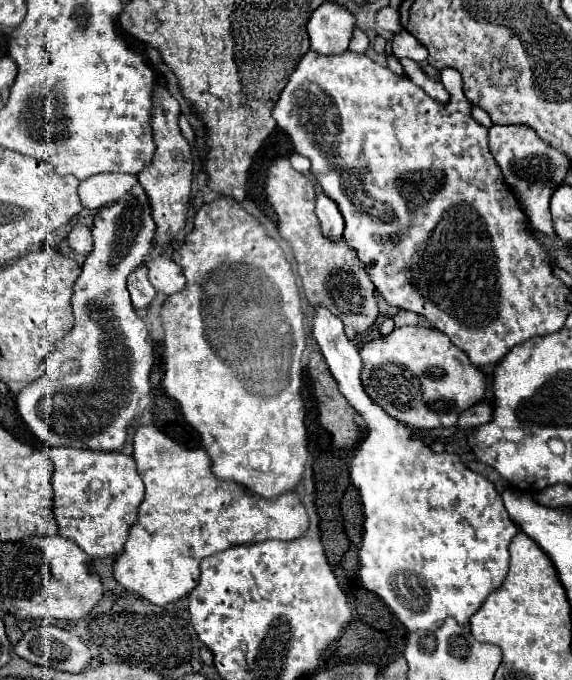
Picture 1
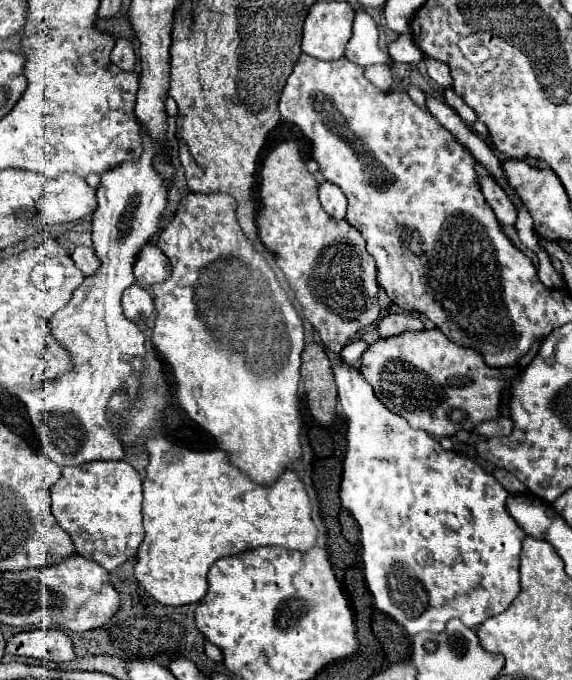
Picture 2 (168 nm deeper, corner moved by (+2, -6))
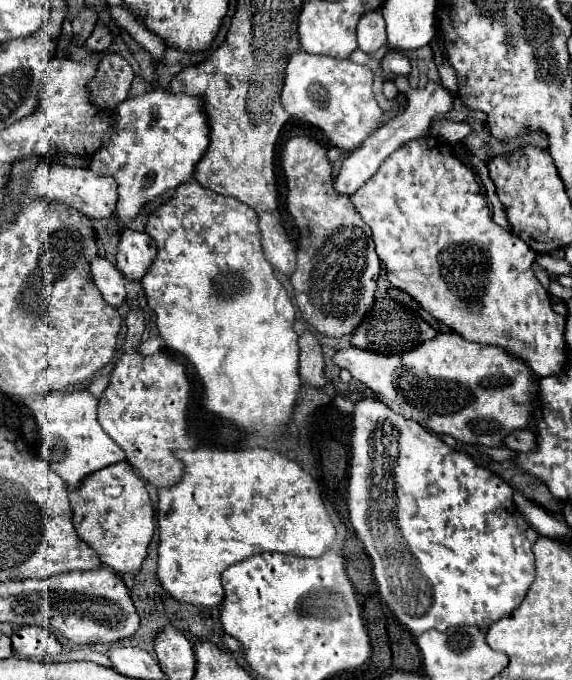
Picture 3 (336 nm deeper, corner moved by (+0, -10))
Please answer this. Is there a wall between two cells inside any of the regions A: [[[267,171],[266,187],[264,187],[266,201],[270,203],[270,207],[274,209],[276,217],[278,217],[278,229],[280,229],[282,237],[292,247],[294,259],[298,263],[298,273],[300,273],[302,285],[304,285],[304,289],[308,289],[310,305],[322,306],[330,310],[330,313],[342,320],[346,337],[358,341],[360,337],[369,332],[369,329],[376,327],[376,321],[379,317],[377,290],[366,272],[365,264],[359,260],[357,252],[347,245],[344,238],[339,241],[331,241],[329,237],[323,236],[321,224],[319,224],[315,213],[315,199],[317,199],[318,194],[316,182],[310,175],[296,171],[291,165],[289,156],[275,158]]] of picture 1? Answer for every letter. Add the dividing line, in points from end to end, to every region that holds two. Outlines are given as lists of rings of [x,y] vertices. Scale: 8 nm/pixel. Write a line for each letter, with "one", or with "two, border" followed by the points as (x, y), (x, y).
A: one

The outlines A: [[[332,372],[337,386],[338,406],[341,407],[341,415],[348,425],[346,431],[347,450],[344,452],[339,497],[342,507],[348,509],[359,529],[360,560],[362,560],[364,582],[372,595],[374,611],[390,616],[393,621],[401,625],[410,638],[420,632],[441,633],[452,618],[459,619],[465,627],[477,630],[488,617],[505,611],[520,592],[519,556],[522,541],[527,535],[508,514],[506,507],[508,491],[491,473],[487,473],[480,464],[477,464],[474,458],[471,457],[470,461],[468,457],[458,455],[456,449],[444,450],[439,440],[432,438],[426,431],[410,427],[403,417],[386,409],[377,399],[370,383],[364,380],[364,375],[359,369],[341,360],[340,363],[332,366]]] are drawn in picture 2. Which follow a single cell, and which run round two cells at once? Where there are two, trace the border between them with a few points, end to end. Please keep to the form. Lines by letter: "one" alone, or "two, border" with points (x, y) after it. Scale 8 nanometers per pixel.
A: one

